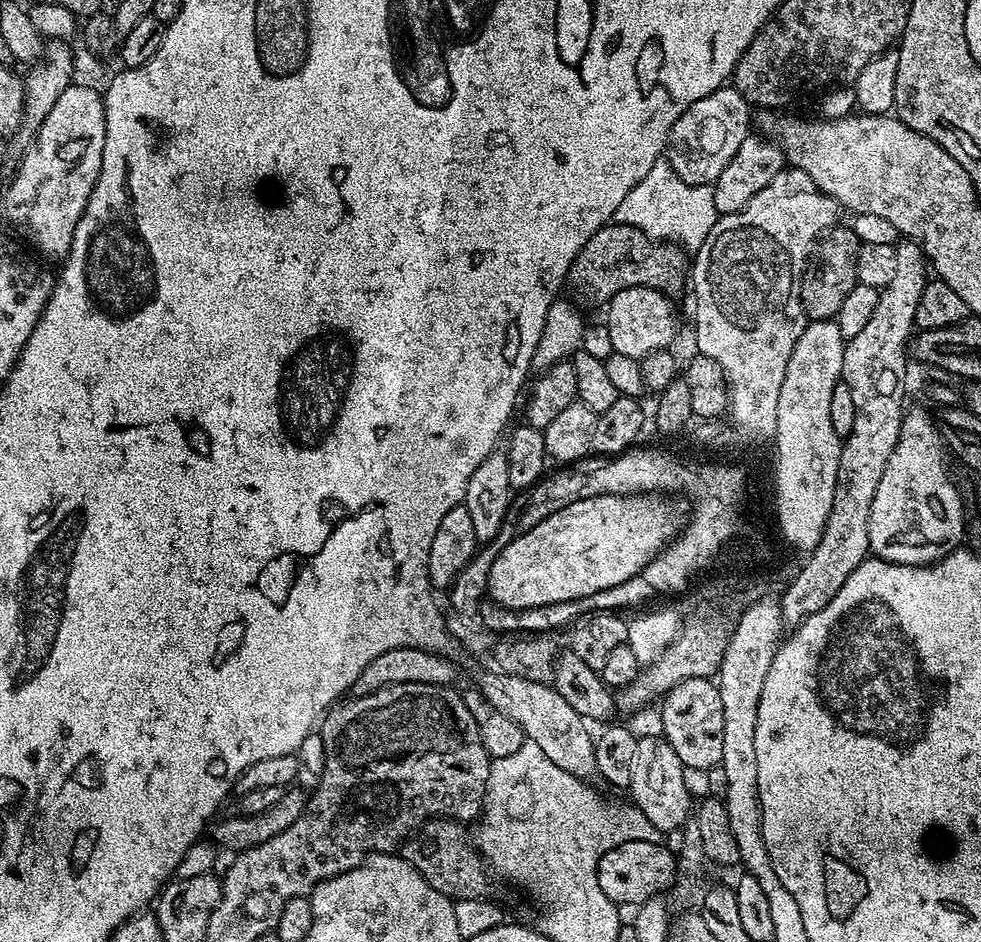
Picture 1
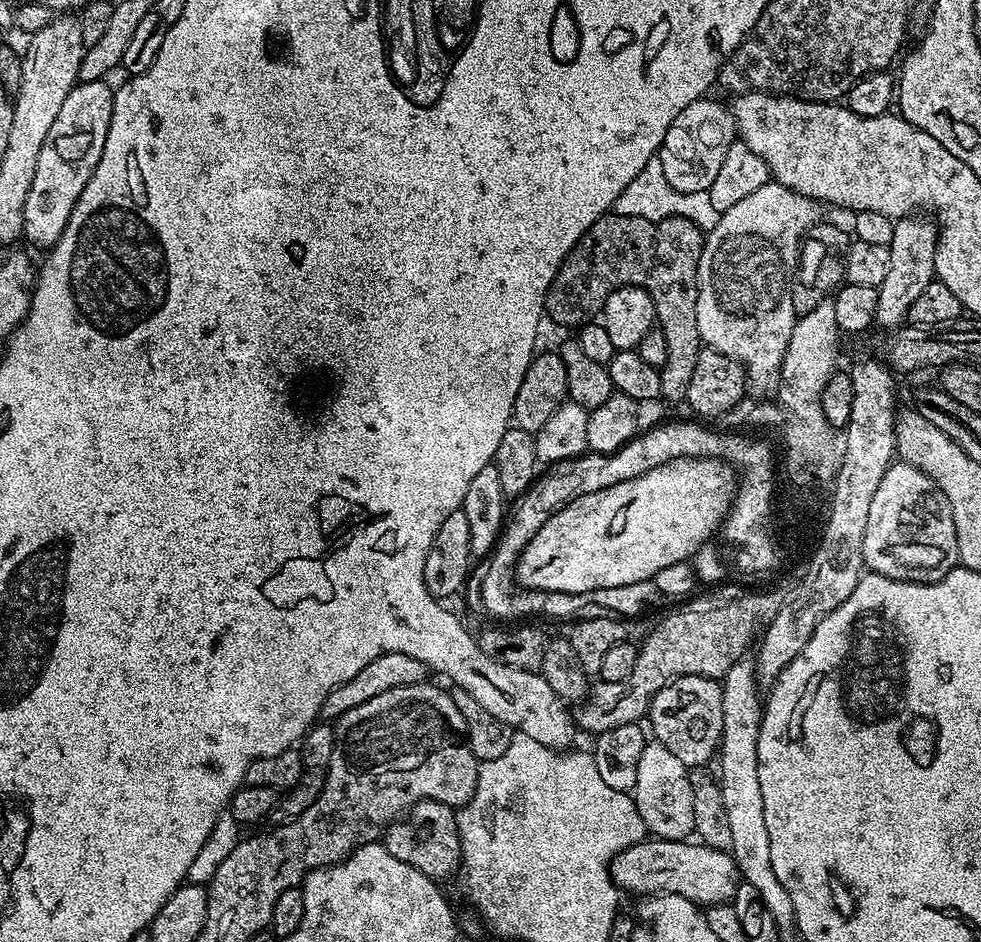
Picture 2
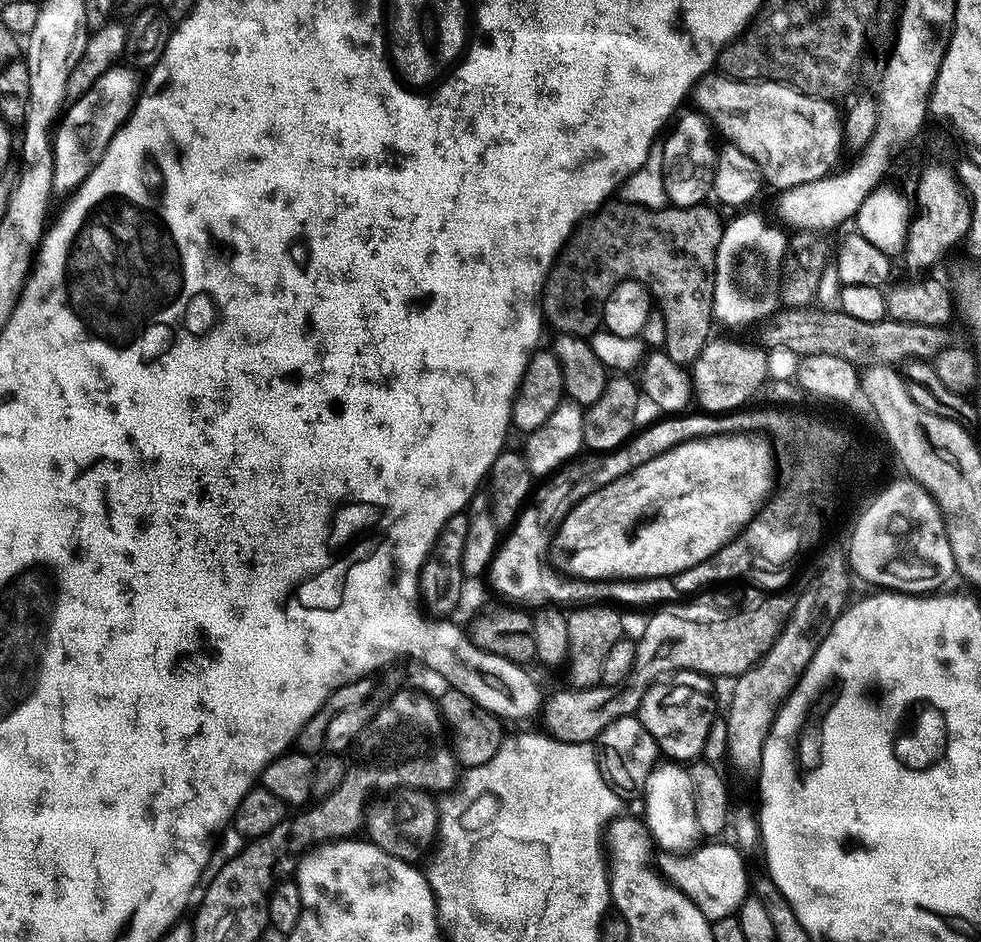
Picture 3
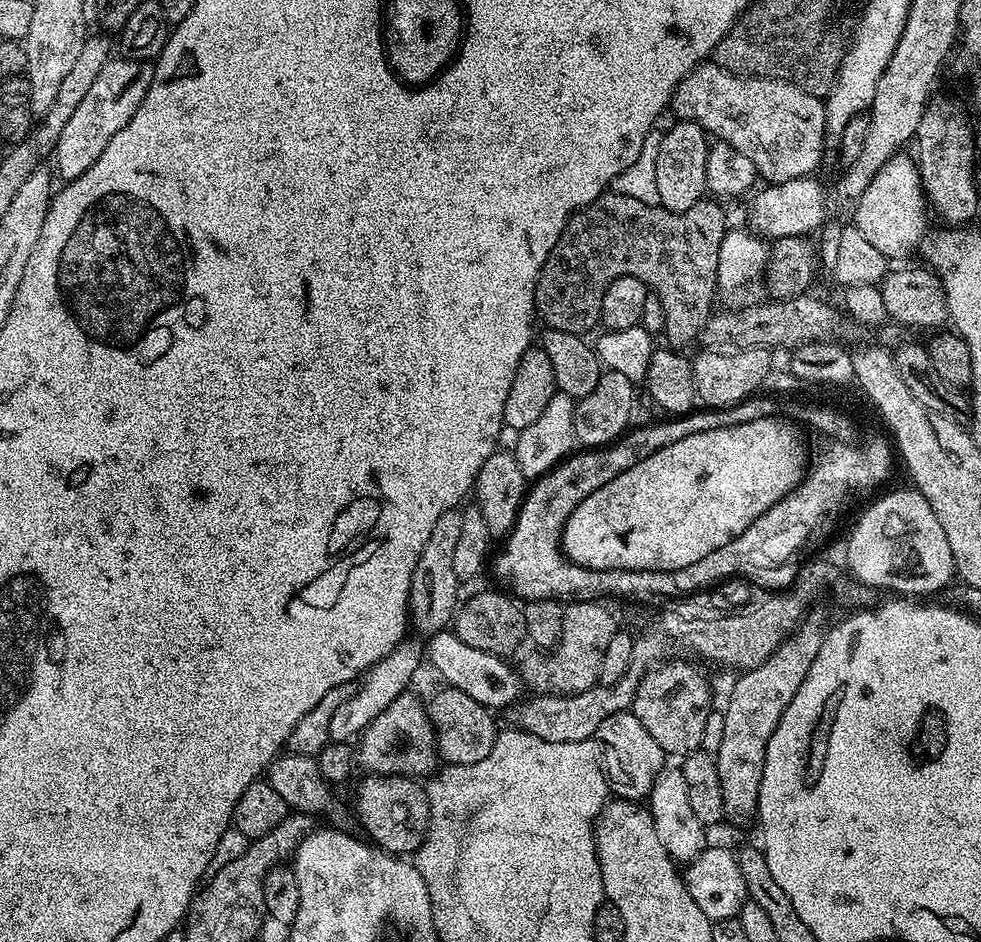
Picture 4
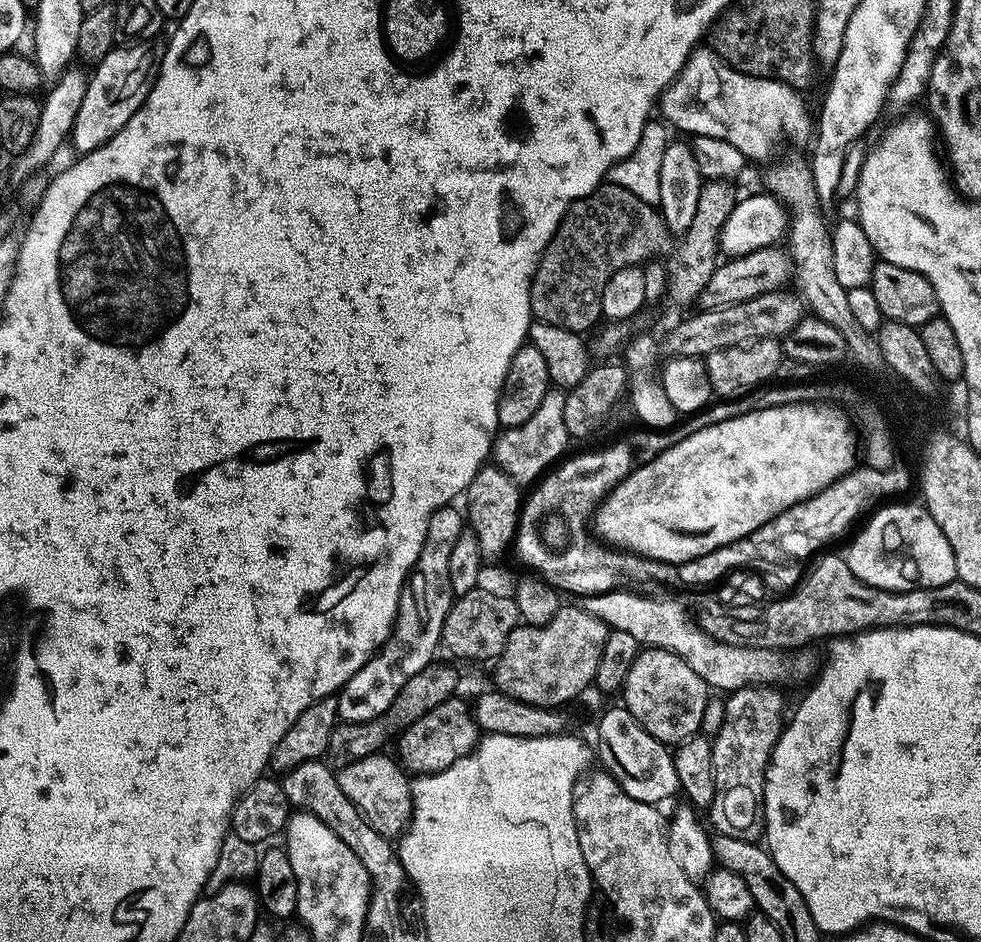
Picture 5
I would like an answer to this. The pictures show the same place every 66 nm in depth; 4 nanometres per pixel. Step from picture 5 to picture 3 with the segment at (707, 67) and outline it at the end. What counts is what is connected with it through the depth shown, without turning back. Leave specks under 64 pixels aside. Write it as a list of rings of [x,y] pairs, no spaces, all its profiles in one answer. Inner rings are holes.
[[[709,74],[696,85],[694,89],[695,100],[697,104],[695,104],[695,107],[708,117],[719,135],[721,132],[725,136],[723,139],[727,143],[738,146],[738,150],[742,150],[742,154],[750,154],[750,158],[754,158],[754,162],[758,162],[760,173],[764,175],[764,183],[769,189],[772,187],[776,188],[775,190],[783,190],[793,188],[794,186],[802,186],[829,175],[837,167],[835,164],[840,160],[840,147],[845,147],[846,144],[841,109],[836,109],[837,105],[831,100],[819,100],[813,96],[807,96],[806,94],[802,94],[798,89],[790,87],[789,84],[779,84],[773,80],[730,80],[723,74]]]

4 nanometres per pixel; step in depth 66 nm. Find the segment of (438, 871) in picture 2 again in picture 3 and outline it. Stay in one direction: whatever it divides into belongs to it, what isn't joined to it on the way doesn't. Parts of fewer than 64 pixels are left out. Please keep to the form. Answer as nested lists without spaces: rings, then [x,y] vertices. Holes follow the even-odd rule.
[[[400,790],[381,799],[381,804],[373,803],[366,816],[367,839],[386,850],[386,854],[394,854],[394,858],[420,862],[428,851],[428,855],[433,851],[440,831],[440,809],[431,798],[424,790]]]

